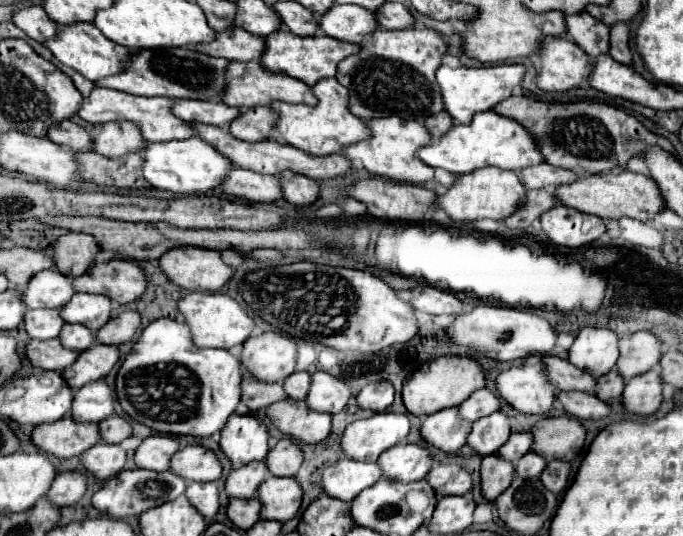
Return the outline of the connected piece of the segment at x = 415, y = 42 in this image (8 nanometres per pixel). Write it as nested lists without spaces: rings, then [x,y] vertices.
[[[410,28],[410,30],[376,30],[364,40],[358,54],[338,64],[338,82],[350,92],[350,110],[364,118],[400,116],[406,120],[424,122],[430,114],[444,110],[436,70],[442,64],[448,44],[436,30]]]

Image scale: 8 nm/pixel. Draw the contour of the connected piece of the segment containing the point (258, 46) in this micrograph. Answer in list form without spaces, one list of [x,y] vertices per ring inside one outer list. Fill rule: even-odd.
[[[232,28],[226,32],[218,32],[216,40],[210,44],[198,44],[198,52],[220,56],[238,62],[250,62],[262,58],[262,50],[266,50],[266,40],[262,36],[254,36],[242,28]]]

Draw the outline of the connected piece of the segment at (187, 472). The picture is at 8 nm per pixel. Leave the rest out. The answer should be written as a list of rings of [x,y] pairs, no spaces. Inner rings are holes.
[[[184,446],[170,460],[170,470],[186,482],[212,482],[222,474],[222,464],[216,454],[204,446]]]

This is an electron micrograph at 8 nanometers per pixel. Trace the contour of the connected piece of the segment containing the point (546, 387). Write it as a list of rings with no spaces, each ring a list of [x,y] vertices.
[[[540,362],[512,366],[498,374],[496,390],[514,410],[522,414],[548,414],[554,408],[554,386]]]

